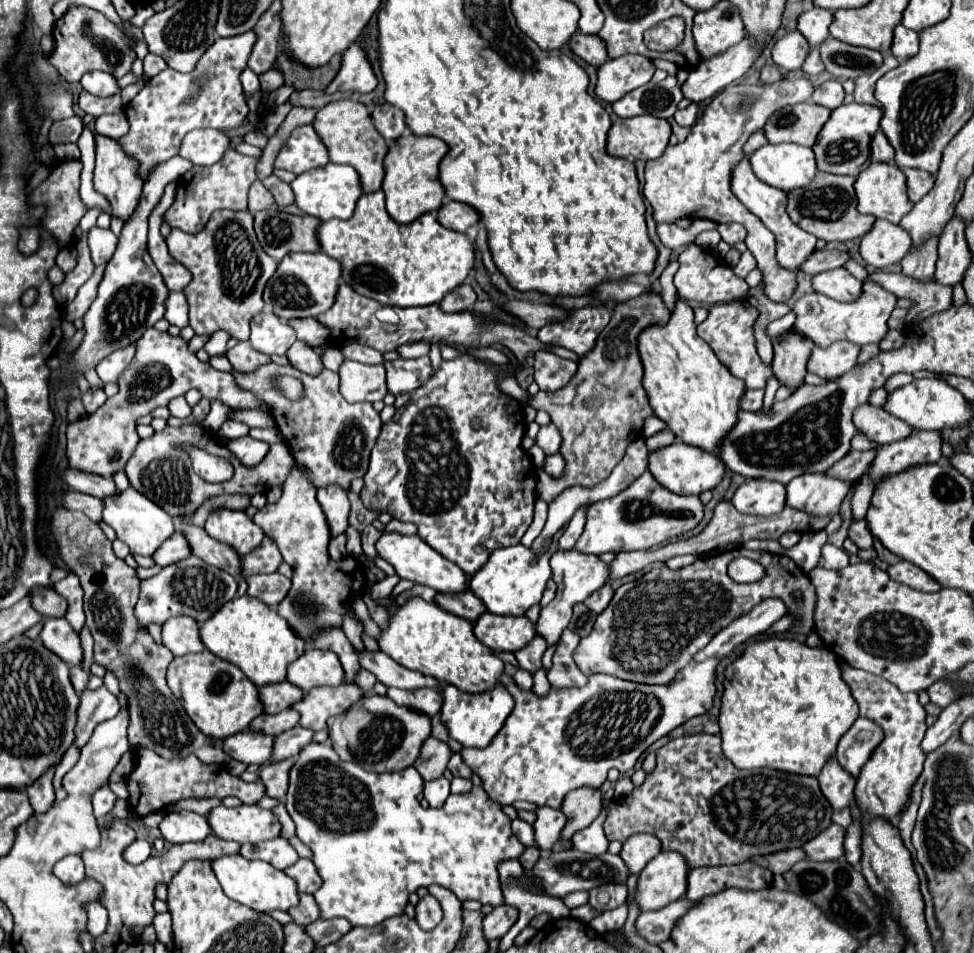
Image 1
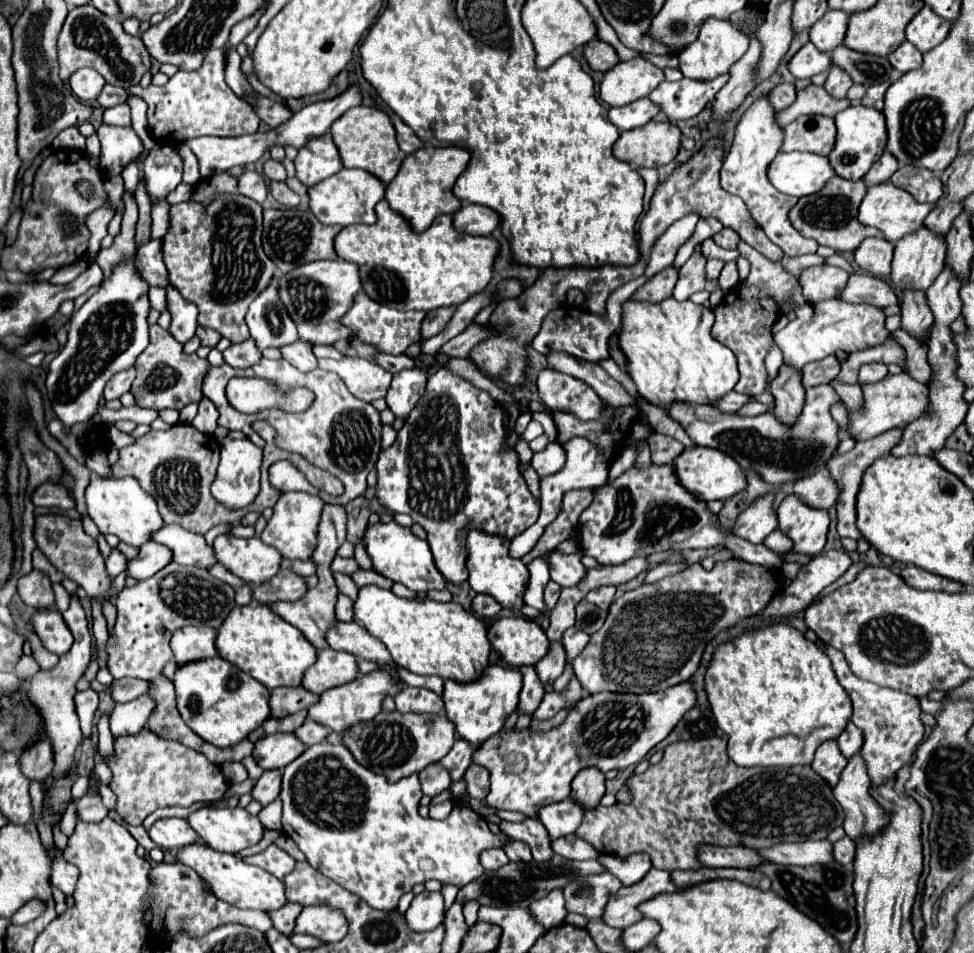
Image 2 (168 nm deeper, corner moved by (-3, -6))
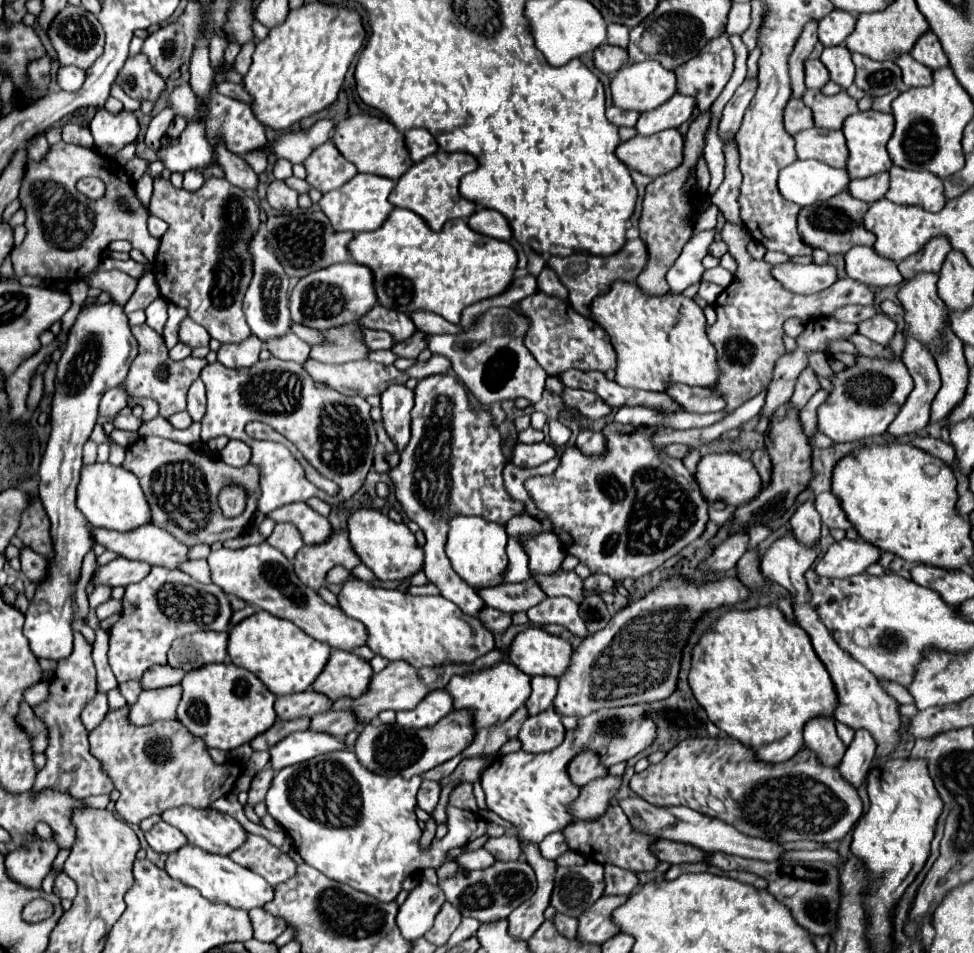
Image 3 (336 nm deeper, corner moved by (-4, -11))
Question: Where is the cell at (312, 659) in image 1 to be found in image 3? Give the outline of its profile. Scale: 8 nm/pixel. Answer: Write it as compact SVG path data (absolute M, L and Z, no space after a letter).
M334 650L312 688L330 700L338 700L342 696L358 698L368 690L370 676L372 666L366 660L352 652Z

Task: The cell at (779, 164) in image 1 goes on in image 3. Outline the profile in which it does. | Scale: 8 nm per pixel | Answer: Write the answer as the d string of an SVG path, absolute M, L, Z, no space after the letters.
M796 160L780 170L780 194L798 204L808 206L818 200L828 200L848 186L848 174L818 160Z

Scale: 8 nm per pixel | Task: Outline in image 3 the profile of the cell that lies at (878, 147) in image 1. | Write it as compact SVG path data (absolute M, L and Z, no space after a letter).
M880 172L872 178L862 178L862 180L852 180L848 184L850 194L858 200L864 200L868 204L884 198L884 194L888 192L888 184L890 184L890 176L888 172Z

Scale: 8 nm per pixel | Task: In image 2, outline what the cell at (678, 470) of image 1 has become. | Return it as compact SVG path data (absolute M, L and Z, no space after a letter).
M693 445L691 449L685 449L675 459L675 469L677 469L679 481L683 481L683 487L687 487L687 491L691 491L695 497L699 497L703 501L713 501L713 499L725 501L725 499L741 493L747 487L747 479L745 479L741 465L735 463L735 459L731 459L723 451Z

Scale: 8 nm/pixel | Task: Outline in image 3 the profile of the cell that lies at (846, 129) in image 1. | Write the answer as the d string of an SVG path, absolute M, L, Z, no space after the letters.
M866 110L866 112L856 112L844 120L842 132L846 136L846 146L848 146L848 162L846 162L846 172L850 180L856 178L868 178L878 172L890 170L892 162L886 150L886 144L894 132L894 116L892 114L882 114L876 110Z

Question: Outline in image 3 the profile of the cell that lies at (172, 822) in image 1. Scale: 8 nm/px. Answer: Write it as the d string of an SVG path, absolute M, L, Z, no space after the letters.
M158 822L150 832L146 832L146 842L154 852L162 854L170 854L188 844L184 834L178 828L172 828L168 822Z

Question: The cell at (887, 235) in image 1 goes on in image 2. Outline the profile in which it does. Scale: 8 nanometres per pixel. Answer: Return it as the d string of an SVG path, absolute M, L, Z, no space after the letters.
M883 237L865 239L855 249L855 263L875 277L887 277L891 273L891 259L893 245L887 243Z

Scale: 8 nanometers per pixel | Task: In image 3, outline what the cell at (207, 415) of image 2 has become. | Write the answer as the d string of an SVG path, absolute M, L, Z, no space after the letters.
M196 380L188 390L188 408L186 408L194 422L200 422L204 418L204 396L206 396L204 382Z

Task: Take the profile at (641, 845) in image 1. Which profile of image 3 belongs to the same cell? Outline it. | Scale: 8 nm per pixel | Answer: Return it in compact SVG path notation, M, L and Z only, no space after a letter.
M614 864L604 866L604 882L606 882L606 892L604 894L630 894L640 882L638 874L632 870L616 868Z

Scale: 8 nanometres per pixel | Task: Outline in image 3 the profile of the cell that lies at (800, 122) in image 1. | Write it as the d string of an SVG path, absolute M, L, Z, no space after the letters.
M808 128L808 132L798 132L794 136L796 140L796 154L802 160L816 158L820 162L826 162L834 168L844 168L848 148L844 134L840 130L828 132L824 128Z

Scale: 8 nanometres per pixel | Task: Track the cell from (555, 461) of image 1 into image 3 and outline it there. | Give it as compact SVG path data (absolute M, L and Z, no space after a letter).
M518 442L514 446L514 458L512 462L520 468L536 468L548 460L552 460L556 456L556 448L552 448L552 444L548 442L538 442L538 444L522 444Z

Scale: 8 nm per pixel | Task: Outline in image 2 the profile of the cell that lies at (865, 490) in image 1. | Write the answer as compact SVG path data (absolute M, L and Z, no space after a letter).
M833 379L831 381L831 387L837 391L837 395L841 397L841 401L845 403L845 407L851 411L855 407L861 407L863 405L863 391L861 391L861 385L849 385L849 383L843 383L839 379Z

